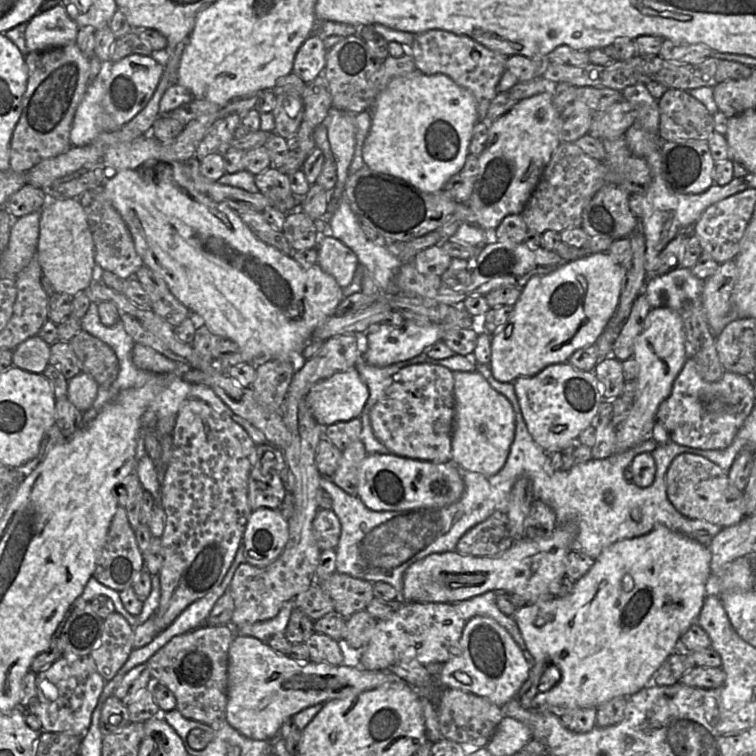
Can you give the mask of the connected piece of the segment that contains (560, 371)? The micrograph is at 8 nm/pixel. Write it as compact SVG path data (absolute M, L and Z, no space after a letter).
M568 362L552 364L532 377L513 382L527 429L545 451L559 451L579 437L592 424L603 402L600 382L594 371L581 371Z

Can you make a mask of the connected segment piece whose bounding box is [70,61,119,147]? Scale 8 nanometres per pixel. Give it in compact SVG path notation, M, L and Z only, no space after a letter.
M111 61L102 63L99 74L87 86L73 119L70 131L72 146L87 146L101 133L119 129L106 113L103 105L112 64Z

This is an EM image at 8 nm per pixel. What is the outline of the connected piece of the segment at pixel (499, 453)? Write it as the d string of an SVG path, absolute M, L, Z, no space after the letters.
M479 372L452 373L454 419L451 461L462 471L485 476L495 475L505 465L515 436L515 412L512 404L504 395L494 390Z

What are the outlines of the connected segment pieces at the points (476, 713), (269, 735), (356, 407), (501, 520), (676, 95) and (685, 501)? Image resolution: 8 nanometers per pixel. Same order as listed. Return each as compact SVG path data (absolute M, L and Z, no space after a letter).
M444 689L437 709L442 737L470 749L486 747L504 718L500 707L493 702L461 689Z
M236 635L229 649L227 721L244 736L253 740L272 740L279 735L283 722L310 706L333 699L354 697L386 683L404 681L389 671L369 671L362 667L327 663L300 663L277 653L267 642L255 637Z
M356 368L338 372L315 384L307 395L308 406L323 427L359 418L369 390Z
M495 512L466 532L457 542L456 551L475 557L496 557L514 542L507 513Z
M670 88L658 100L662 141L706 140L714 132L713 115L687 91Z
M682 453L671 462L666 474L667 497L684 516L704 519L726 527L746 517L744 493L734 487L716 463L696 454Z

